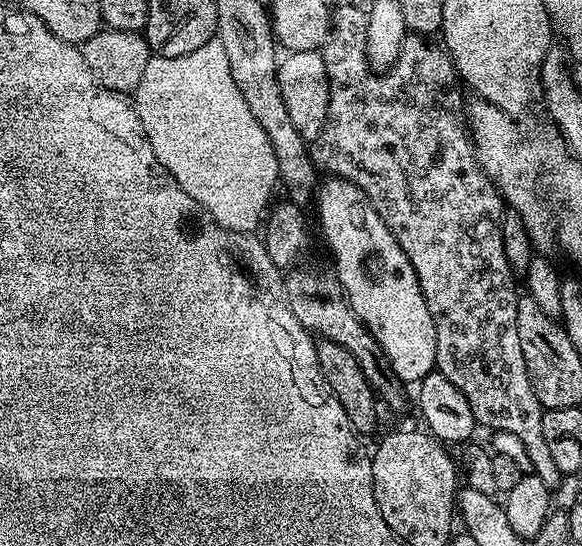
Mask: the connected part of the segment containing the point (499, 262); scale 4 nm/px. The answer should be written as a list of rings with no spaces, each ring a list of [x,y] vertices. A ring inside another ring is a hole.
[[[335,26],[328,31],[325,44],[319,51],[325,69],[326,82],[329,85],[329,107],[327,108],[327,120],[323,124],[321,134],[311,146],[313,164],[322,175],[323,173],[334,174],[335,177],[350,182],[355,189],[361,190],[362,196],[360,195],[360,197],[367,203],[368,209],[372,213],[373,210],[377,213],[378,220],[382,222],[380,225],[384,227],[390,238],[397,241],[399,248],[404,252],[405,258],[409,262],[410,268],[417,273],[417,281],[421,284],[423,300],[433,314],[433,323],[437,333],[436,373],[443,374],[459,392],[465,394],[467,404],[471,404],[473,409],[473,421],[478,427],[486,426],[489,432],[513,435],[525,445],[529,465],[537,462],[537,466],[541,466],[541,470],[545,470],[545,466],[549,466],[549,455],[551,454],[547,441],[544,440],[543,415],[545,411],[537,403],[535,392],[529,387],[529,377],[525,371],[523,352],[520,351],[516,326],[517,298],[515,293],[513,294],[512,288],[509,287],[510,275],[507,273],[500,228],[501,215],[499,216],[499,214],[501,206],[503,207],[503,200],[489,178],[482,173],[481,167],[478,166],[476,149],[471,141],[471,134],[469,138],[468,132],[465,131],[465,118],[461,115],[461,98],[453,91],[453,82],[455,83],[453,61],[444,49],[437,47],[436,50],[435,47],[428,46],[425,43],[428,41],[417,36],[409,36],[402,42],[401,51],[393,67],[379,77],[373,77],[370,74],[369,66],[365,63],[364,33],[358,27],[356,30],[353,26]]]

